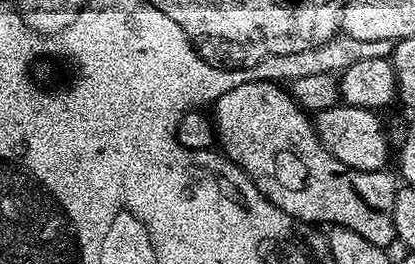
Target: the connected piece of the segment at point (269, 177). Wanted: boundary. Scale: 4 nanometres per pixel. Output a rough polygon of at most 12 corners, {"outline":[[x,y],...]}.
{"outline":[[278,82],[213,104],[222,154],[277,209],[395,238],[397,179],[352,171]]}

